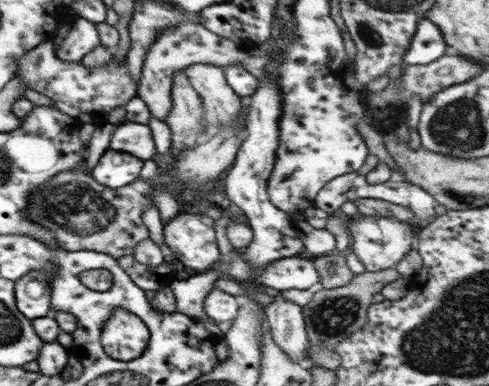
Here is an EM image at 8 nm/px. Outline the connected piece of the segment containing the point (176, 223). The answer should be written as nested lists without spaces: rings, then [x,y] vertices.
[[[182,210],[163,225],[164,242],[176,255],[176,261],[180,262],[186,270],[193,274],[205,273],[211,270],[214,262],[220,258],[220,251],[214,235],[215,216],[201,213],[184,213]]]

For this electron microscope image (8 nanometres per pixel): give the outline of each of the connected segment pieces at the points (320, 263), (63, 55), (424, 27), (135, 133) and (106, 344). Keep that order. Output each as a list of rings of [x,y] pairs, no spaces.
[[[338,252],[314,257],[313,263],[320,275],[317,288],[331,289],[346,286],[355,276],[348,268],[345,254]]]
[[[76,17],[68,36],[64,39],[62,46],[56,50],[55,55],[63,61],[80,63],[90,50],[100,44],[95,23],[86,18]]]
[[[421,19],[402,59],[406,65],[428,64],[442,57],[446,47],[442,31],[428,20]]]
[[[124,120],[115,127],[108,150],[126,152],[143,162],[151,160],[157,152],[150,127],[129,120]]]
[[[116,309],[102,327],[101,345],[113,360],[130,361],[144,353],[149,330],[138,316]]]

